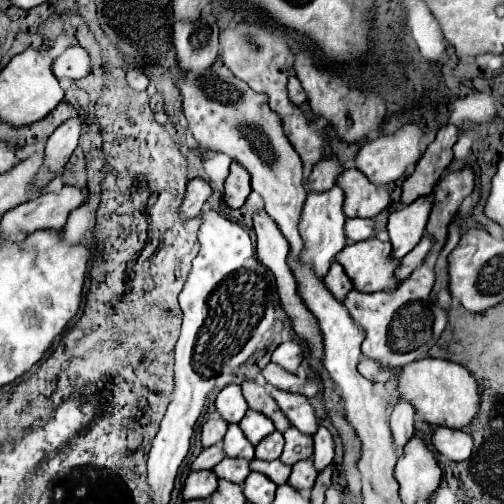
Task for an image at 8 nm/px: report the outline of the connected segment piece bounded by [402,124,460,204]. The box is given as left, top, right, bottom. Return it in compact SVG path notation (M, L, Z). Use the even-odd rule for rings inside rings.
M446 124L438 130L434 142L422 154L416 170L402 184L402 202L410 204L420 196L428 196L432 186L440 180L448 164L452 162L452 146L460 136L460 128Z

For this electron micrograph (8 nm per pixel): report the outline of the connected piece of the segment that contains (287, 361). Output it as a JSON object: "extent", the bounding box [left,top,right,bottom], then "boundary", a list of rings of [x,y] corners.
{"extent":[272,340,302,372],"boundary":[[[290,340],[290,342],[280,344],[272,352],[272,362],[280,364],[288,372],[296,372],[298,366],[300,366],[300,362],[302,362],[302,346],[296,340]]]}

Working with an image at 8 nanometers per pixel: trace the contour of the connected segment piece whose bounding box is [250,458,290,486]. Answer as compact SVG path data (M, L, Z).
M254 458L250 462L250 470L254 472L264 472L272 482L276 482L278 486L288 482L288 476L290 476L290 466L284 464L282 460L270 460L270 462L264 462L264 460L258 460Z

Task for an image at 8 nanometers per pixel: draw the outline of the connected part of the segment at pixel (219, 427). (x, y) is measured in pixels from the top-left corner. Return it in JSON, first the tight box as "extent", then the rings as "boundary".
{"extent":[202,414,228,448],"boundary":[[[216,414],[210,416],[206,420],[206,424],[202,426],[202,446],[208,448],[208,446],[222,442],[226,436],[226,428],[228,428],[228,424],[224,424],[224,420],[220,420],[220,416],[216,416]]]}

